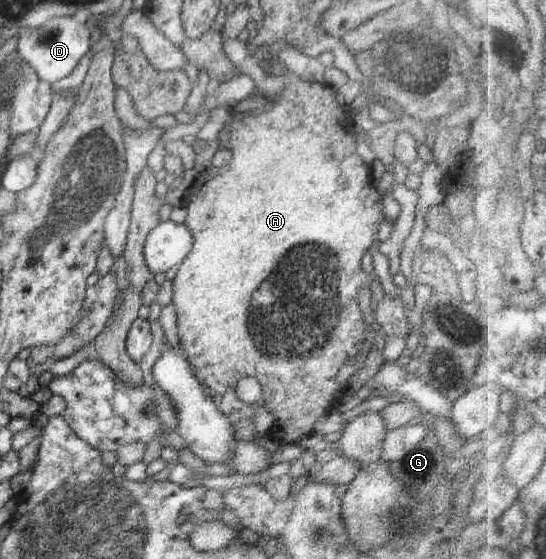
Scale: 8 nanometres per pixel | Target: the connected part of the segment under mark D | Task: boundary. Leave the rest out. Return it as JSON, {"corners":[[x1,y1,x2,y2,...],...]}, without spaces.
{"corners":[[54,16,40,27,23,28,19,32,16,53,42,81,54,83,70,75,90,48,90,33,86,22,76,21,74,16]]}

